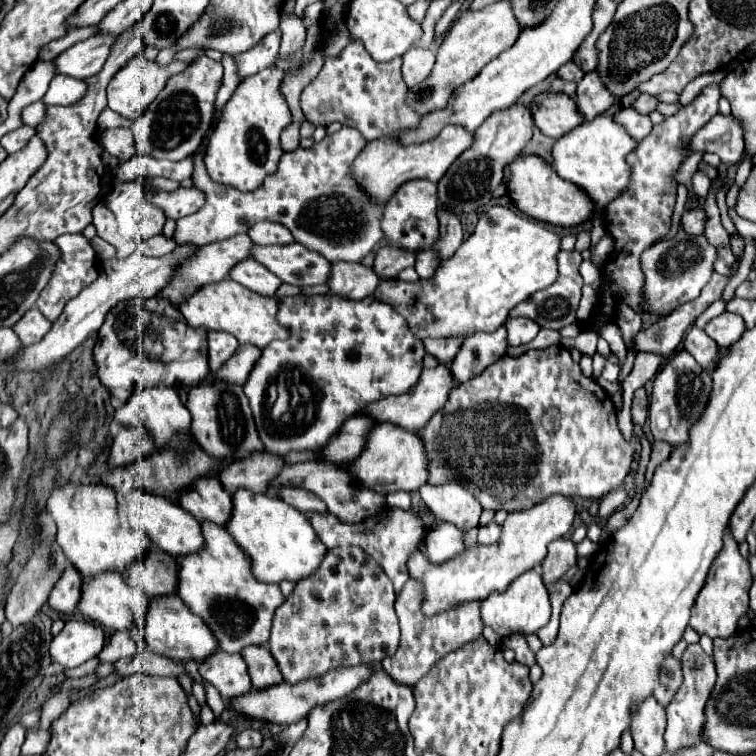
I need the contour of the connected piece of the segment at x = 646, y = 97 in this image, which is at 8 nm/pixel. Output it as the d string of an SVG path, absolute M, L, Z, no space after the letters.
M641 94L641 96L635 100L633 108L641 110L641 114L651 114L651 112L657 110L657 104L659 104L657 96L653 96L653 94Z

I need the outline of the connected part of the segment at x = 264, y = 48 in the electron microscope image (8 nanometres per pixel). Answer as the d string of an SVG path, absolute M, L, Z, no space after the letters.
M275 30L275 32L267 34L267 38L263 38L257 46L247 50L247 54L239 54L239 58L235 58L235 62L239 68L241 80L271 66L277 58L279 44L281 44L281 32Z

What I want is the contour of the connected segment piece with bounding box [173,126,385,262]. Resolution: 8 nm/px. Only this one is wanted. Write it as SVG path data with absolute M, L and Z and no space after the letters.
M343 126L339 132L325 136L313 148L297 148L285 152L279 168L259 190L241 194L239 190L223 190L215 186L203 170L203 154L195 158L193 184L205 194L205 204L195 214L177 220L173 238L177 244L195 242L195 246L225 240L247 232L257 222L279 222L291 230L295 242L317 250L329 262L361 262L375 244L383 240L381 216L383 206L375 202L353 178L351 164L367 146L367 140L355 130Z

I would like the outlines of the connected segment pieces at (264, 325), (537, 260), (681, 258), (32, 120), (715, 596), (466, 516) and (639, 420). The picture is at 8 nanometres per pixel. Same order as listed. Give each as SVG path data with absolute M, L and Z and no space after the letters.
M225 278L221 282L199 288L195 294L191 294L187 300L183 300L177 308L185 316L187 324L191 324L195 328L203 326L207 330L229 332L239 340L239 344L255 344L259 348L265 348L275 338L279 338L279 340L287 338L287 330L283 326L279 326L279 322L275 320L277 300L255 294L255 292L247 290L245 286L241 286L239 282L233 282L231 278Z
M493 206L479 216L471 238L459 246L453 258L441 262L431 280L411 284L389 278L377 286L373 296L403 314L419 338L467 336L475 330L493 332L505 324L509 312L519 302L557 280L559 252L561 238L543 224L519 216L509 208Z
M679 224L679 230L673 238L663 240L663 242L651 246L649 250L645 250L643 252L643 272L647 276L647 310L651 310L649 316L667 316L677 306L695 300L701 294L701 290L709 284L717 258L719 258L719 248L713 246L705 234L697 234L697 236L687 234L683 230L683 224Z
M41 100L29 104L29 106L23 108L23 112L21 112L23 122L29 124L29 126L33 126L33 128L37 128L37 124L41 124L41 122L45 120L45 116L47 116L47 110L45 110L45 104L43 104Z
M725 534L725 546L719 552L719 556L715 558L707 582L703 586L703 590L699 592L699 598L691 610L691 620L689 626L697 632L697 634L705 634L711 640L715 638L731 638L737 630L737 620L747 614L749 610L749 588L753 584L751 572L749 572L749 562L739 554L737 542L731 540L731 534Z
M447 482L443 486L423 484L419 488L423 502L435 514L435 518L455 524L459 530L467 532L479 526L479 516L483 512L479 500L457 482Z
M639 388L635 392L635 398L633 398L633 406L631 406L631 416L633 416L633 422L643 426L645 420L647 420L647 410L649 410L649 402L647 402L647 392L645 388Z

